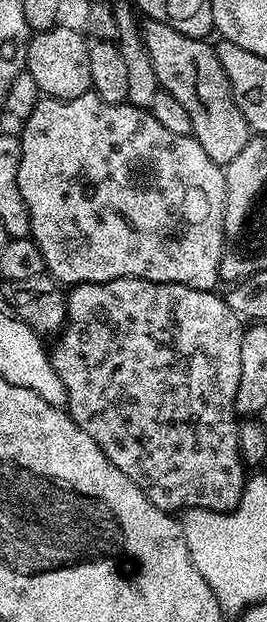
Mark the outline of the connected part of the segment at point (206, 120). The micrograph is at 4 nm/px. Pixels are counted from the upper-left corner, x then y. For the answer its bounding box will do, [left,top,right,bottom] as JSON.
[142,21,250,168]

